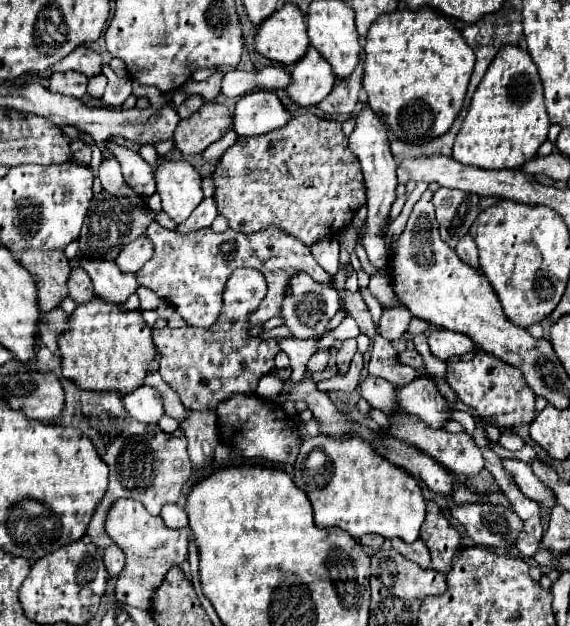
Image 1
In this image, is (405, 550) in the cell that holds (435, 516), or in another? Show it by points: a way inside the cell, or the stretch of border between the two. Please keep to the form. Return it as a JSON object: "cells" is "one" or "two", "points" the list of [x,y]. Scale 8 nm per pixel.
{"cells":"two","points":[[420,538],[425,542],[425,545],[429,548],[429,553],[431,556],[431,568]]}

